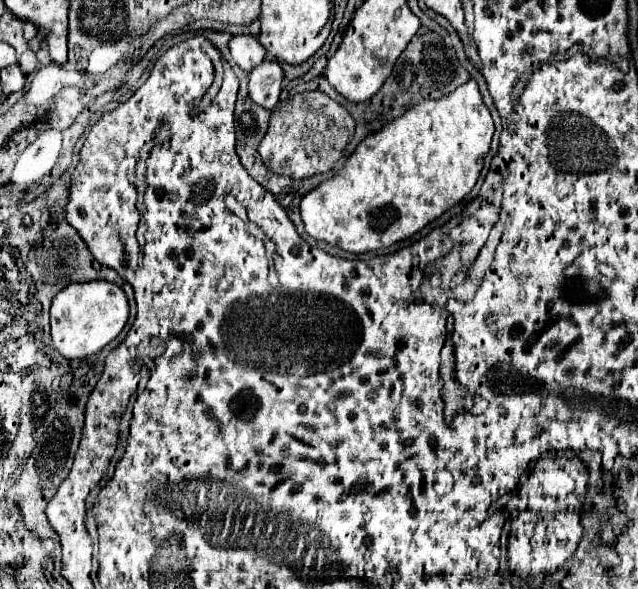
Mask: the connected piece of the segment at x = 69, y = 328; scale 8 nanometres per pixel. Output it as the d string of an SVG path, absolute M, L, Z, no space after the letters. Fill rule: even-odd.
M109 281L71 283L61 289L51 301L51 339L53 345L67 359L85 359L99 353L111 343L129 317L129 303L119 285Z

